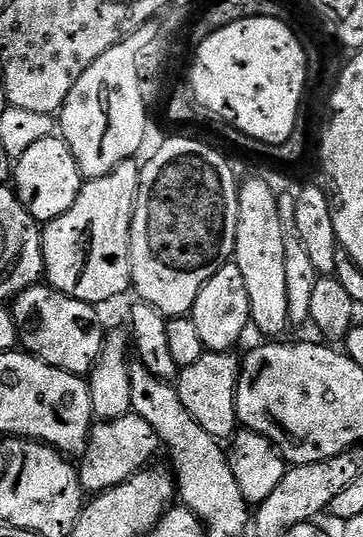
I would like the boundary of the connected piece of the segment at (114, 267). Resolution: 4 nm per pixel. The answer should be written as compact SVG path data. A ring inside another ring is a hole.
M132 159L121 163L112 173L104 177L84 180L77 195L77 203L57 219L42 226L43 234L43 271L46 284L58 293L69 295L81 303L103 307L106 301L119 297L132 288L131 283L131 224L135 214L135 200L139 194L141 165Z

